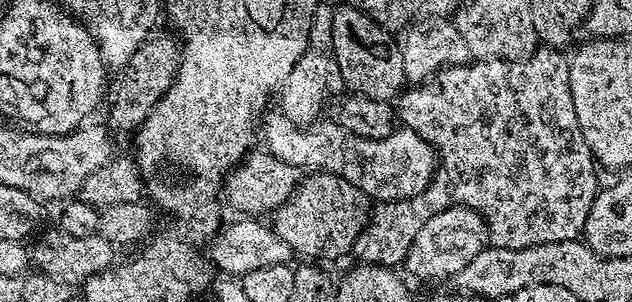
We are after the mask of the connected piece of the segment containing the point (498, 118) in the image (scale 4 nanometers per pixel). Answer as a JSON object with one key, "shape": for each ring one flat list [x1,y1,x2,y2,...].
{"shape":[[540,46,526,60,481,60,448,66,433,79,437,80,429,88,410,89,411,87,409,87,399,97,398,120,407,131,416,132,436,151,438,157,436,175,428,183,428,189,412,200,389,200,377,203,371,209,368,225,362,230,362,234,358,234,351,255,353,257,357,256,357,261,360,264,374,264,378,268,395,269,396,264,400,266,405,263,407,252,410,250,411,243,414,242,418,230,421,230,422,226,440,211,446,211,447,208,456,205,464,205,464,207,472,208,480,213,481,218,485,220,488,226,489,241,498,248,522,250,523,248,534,248,543,244,558,244,567,240,579,241,586,226,586,220,590,218,590,208,594,206,594,198,598,191,598,183,596,184,598,165,592,158,590,146,586,146,586,138,582,138,582,126,578,126,578,114,574,114,574,98,570,94,570,70,568,69,570,60,567,55,564,55,563,51]]}

